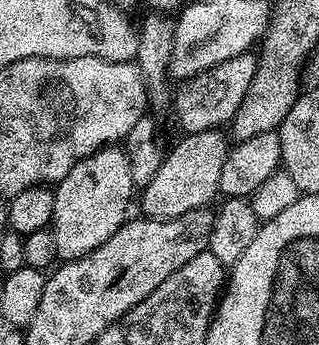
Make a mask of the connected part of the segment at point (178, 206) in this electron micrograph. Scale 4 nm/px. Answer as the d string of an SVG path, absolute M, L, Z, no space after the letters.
M221 129L205 130L186 134L174 148L165 153L156 176L142 191L141 213L148 218L175 218L193 210L201 210L211 205L214 197L219 197L220 173L230 151L230 140Z

